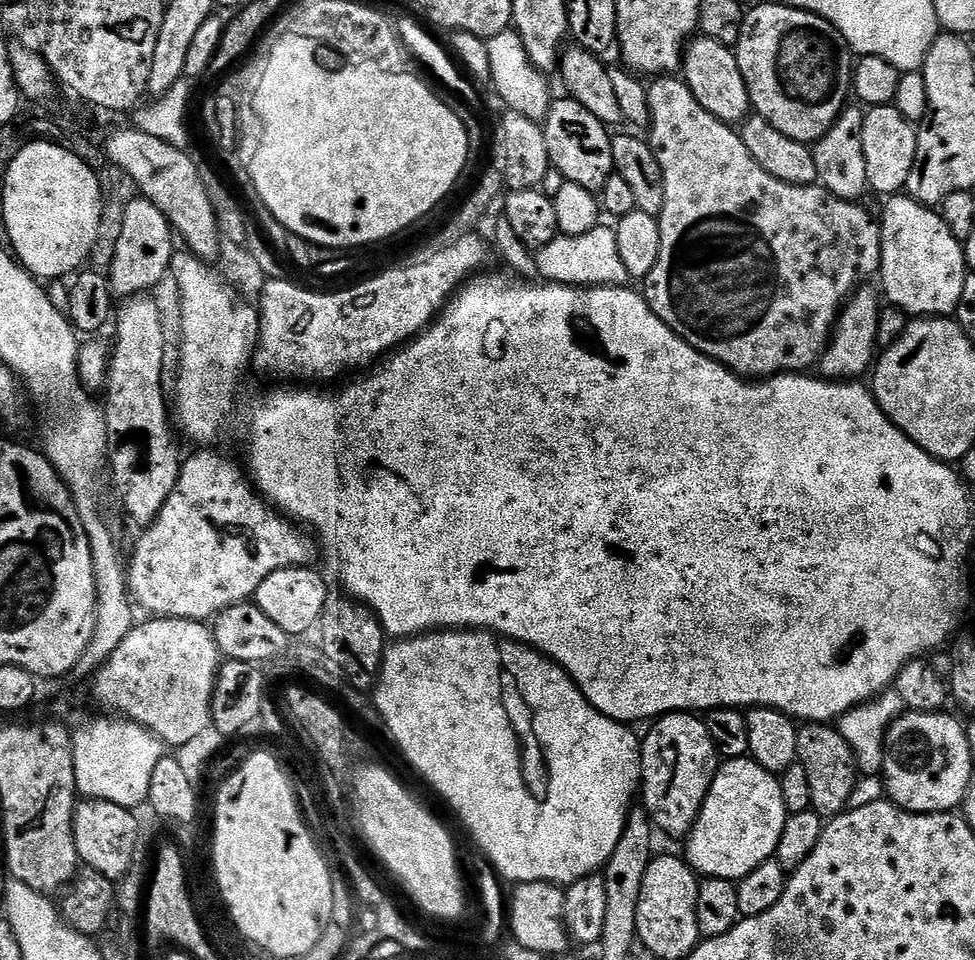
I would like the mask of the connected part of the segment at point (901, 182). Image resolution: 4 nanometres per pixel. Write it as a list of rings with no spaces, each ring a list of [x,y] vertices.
[[[892,104],[865,111],[862,154],[866,154],[866,178],[873,193],[881,192],[884,198],[888,198],[905,191],[916,157],[916,133],[913,121],[902,118],[902,114]]]

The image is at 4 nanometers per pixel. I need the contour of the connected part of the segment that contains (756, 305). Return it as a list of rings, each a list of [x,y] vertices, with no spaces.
[[[665,74],[653,79],[647,85],[648,105],[650,106],[650,143],[652,153],[658,158],[658,166],[664,179],[664,205],[659,214],[660,233],[662,234],[662,250],[658,250],[658,262],[654,262],[654,270],[642,281],[644,301],[654,310],[658,318],[674,334],[678,334],[694,350],[714,358],[724,364],[738,376],[745,378],[767,378],[781,374],[800,374],[819,361],[833,331],[834,325],[842,311],[842,305],[849,299],[850,293],[857,286],[868,282],[877,275],[880,266],[880,225],[863,208],[863,203],[854,200],[843,200],[830,194],[825,188],[816,184],[794,186],[766,174],[754,158],[750,158],[750,150],[742,142],[739,131],[731,124],[714,118],[710,110],[706,110],[694,98],[683,79],[672,74]]]

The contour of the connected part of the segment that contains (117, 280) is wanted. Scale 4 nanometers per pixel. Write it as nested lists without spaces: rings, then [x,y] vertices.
[[[135,198],[122,208],[122,215],[118,224],[122,228],[123,236],[120,236],[115,247],[111,249],[112,265],[106,268],[108,287],[112,290],[113,297],[131,298],[141,294],[151,293],[151,288],[165,275],[169,275],[174,247],[174,233],[172,225],[154,206],[154,202],[143,198]]]

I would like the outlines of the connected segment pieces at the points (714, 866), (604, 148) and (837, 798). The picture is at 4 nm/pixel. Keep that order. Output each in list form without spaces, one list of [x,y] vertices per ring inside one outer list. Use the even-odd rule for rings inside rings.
[[[751,758],[721,763],[720,770],[708,791],[708,797],[704,799],[704,805],[700,807],[700,816],[696,819],[696,825],[686,837],[688,865],[692,867],[693,872],[704,878],[739,882],[742,878],[746,878],[746,874],[758,870],[762,862],[775,857],[776,847],[789,815],[782,802],[779,779],[773,773],[767,772]]]
[[[571,98],[553,99],[548,115],[542,121],[548,163],[563,174],[565,181],[577,183],[586,190],[598,194],[614,175],[612,136],[609,129],[586,106]]]
[[[804,722],[796,733],[798,750],[796,758],[806,770],[810,782],[811,811],[823,818],[835,818],[848,807],[848,799],[855,788],[858,771],[855,754],[839,727],[828,722]]]

